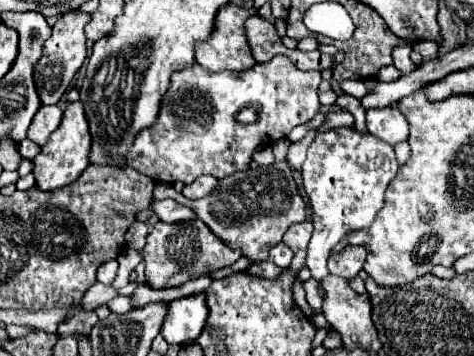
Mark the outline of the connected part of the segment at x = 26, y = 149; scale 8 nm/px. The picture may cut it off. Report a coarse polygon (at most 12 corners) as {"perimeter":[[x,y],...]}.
{"perimeter":[[27,138],[19,144],[21,156],[33,160],[41,146]]}

